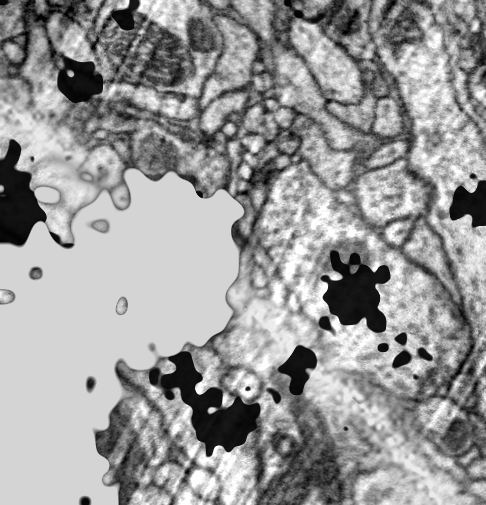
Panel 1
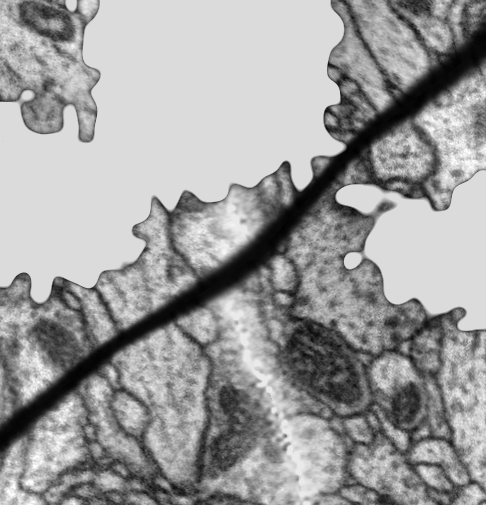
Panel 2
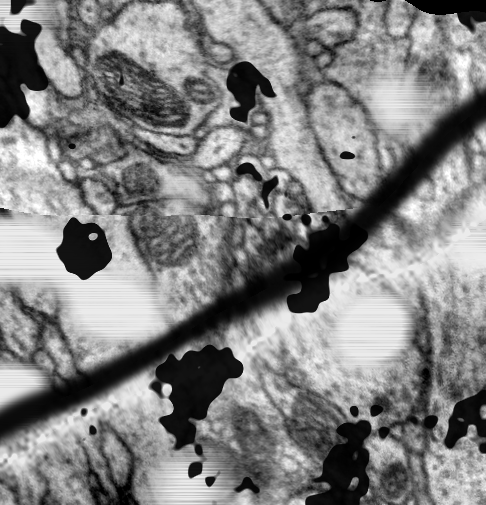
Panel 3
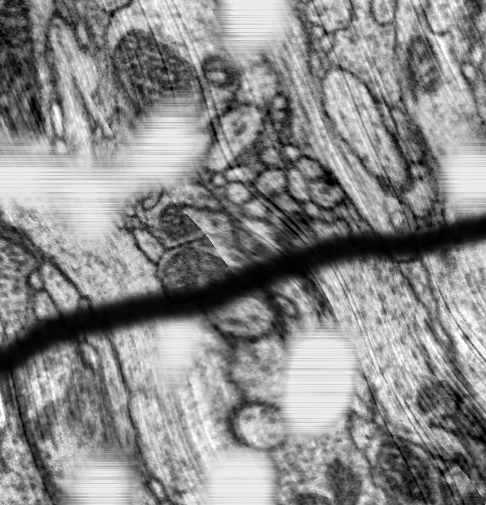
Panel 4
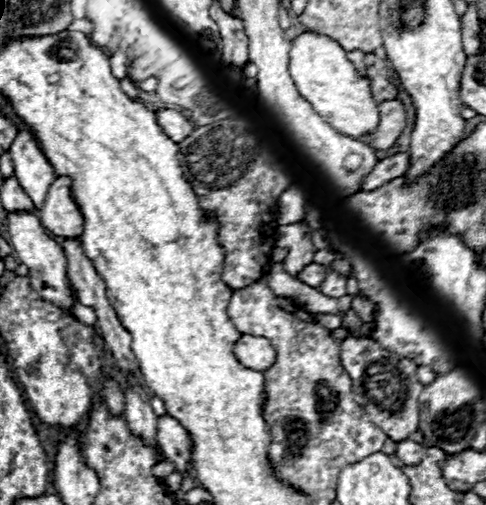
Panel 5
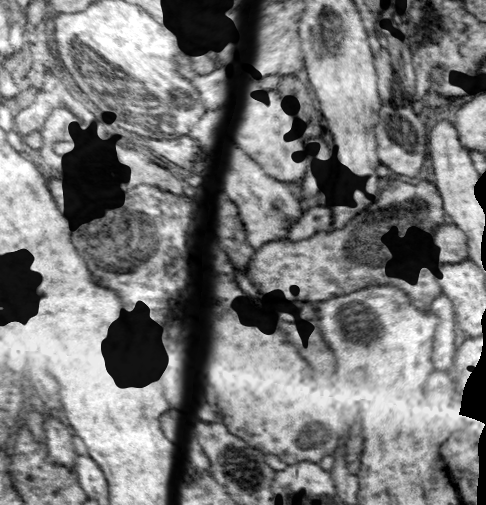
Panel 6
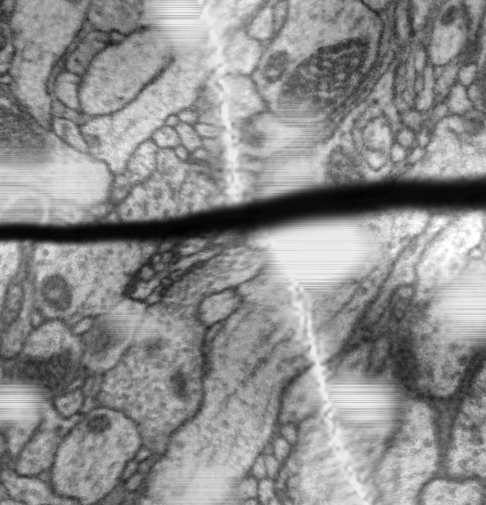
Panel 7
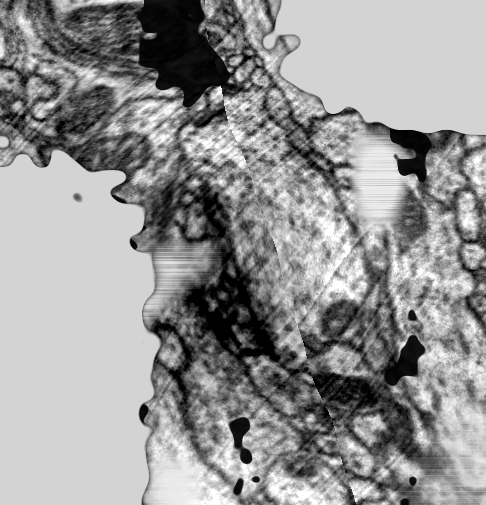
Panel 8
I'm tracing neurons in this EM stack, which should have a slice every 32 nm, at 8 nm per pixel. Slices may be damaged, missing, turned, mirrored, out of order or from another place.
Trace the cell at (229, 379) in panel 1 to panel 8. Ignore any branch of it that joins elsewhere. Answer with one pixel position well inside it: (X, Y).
(170, 350)

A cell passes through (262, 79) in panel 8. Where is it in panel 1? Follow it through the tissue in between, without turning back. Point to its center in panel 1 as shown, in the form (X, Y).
(287, 144)

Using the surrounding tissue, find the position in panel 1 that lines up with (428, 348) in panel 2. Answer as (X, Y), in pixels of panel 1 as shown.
(466, 388)

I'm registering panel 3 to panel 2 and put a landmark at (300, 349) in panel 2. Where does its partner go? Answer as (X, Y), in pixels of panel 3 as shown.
(304, 418)

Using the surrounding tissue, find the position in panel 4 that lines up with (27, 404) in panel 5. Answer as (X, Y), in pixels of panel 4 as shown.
(39, 463)

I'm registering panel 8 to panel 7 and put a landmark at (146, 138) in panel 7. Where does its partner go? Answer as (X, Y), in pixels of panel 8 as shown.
(275, 84)

